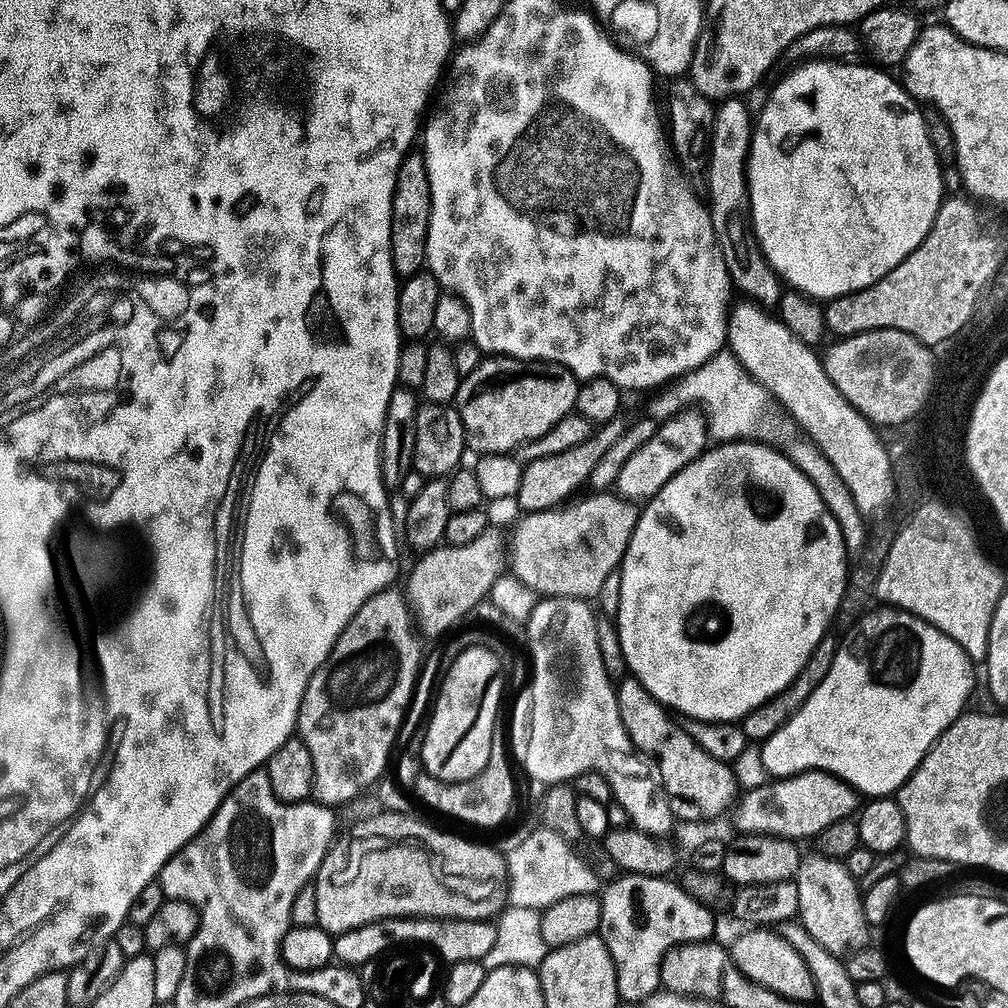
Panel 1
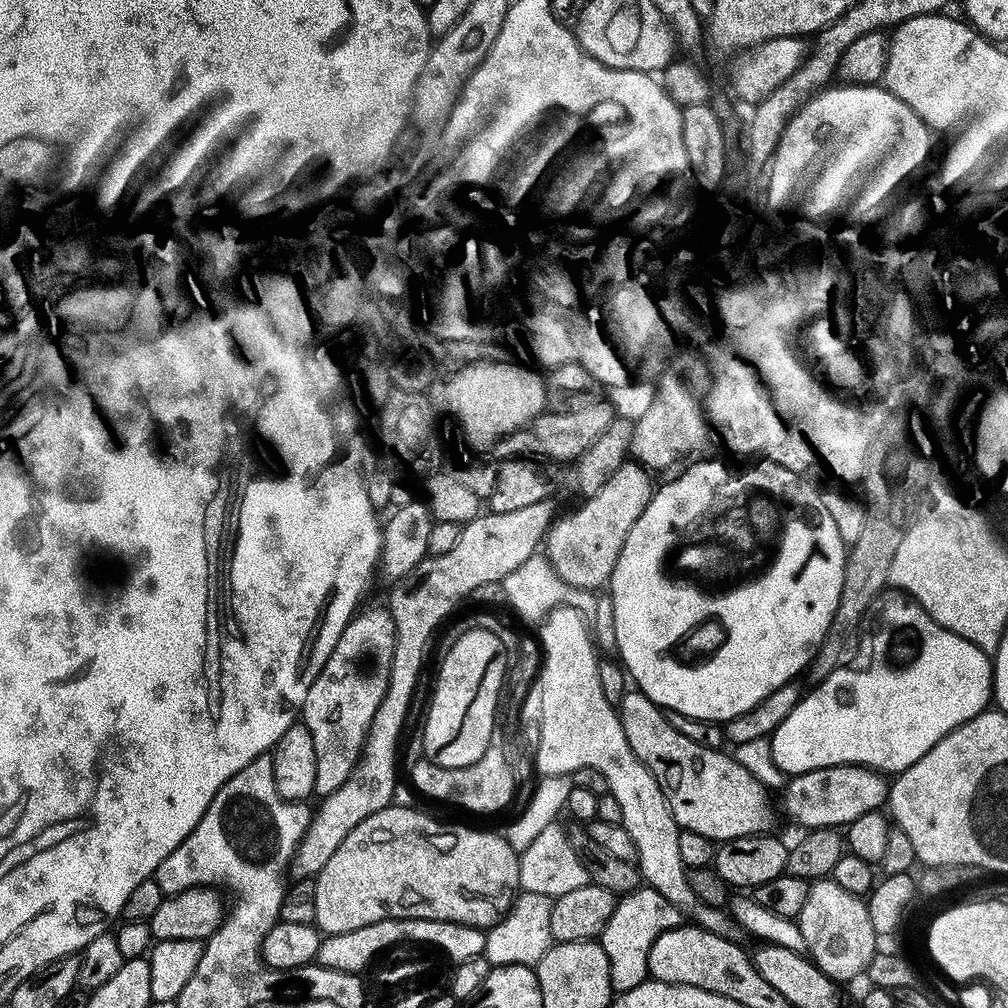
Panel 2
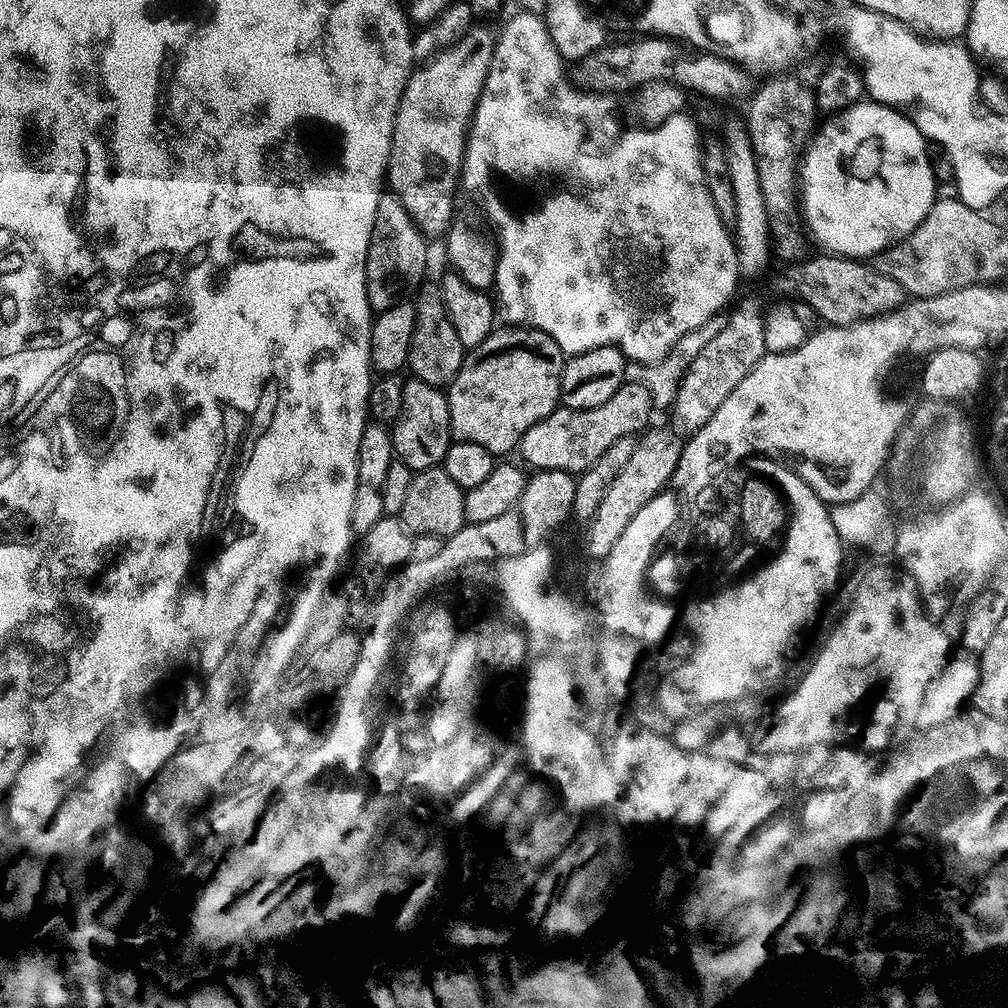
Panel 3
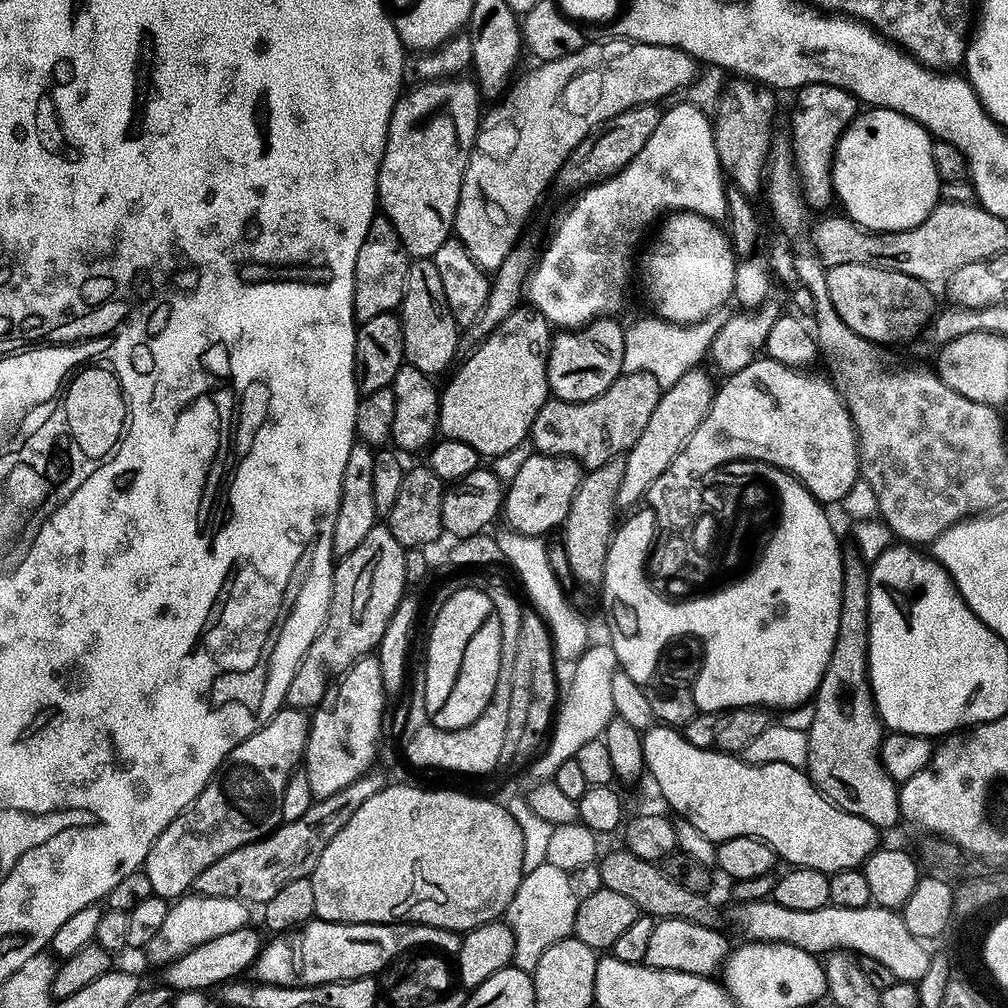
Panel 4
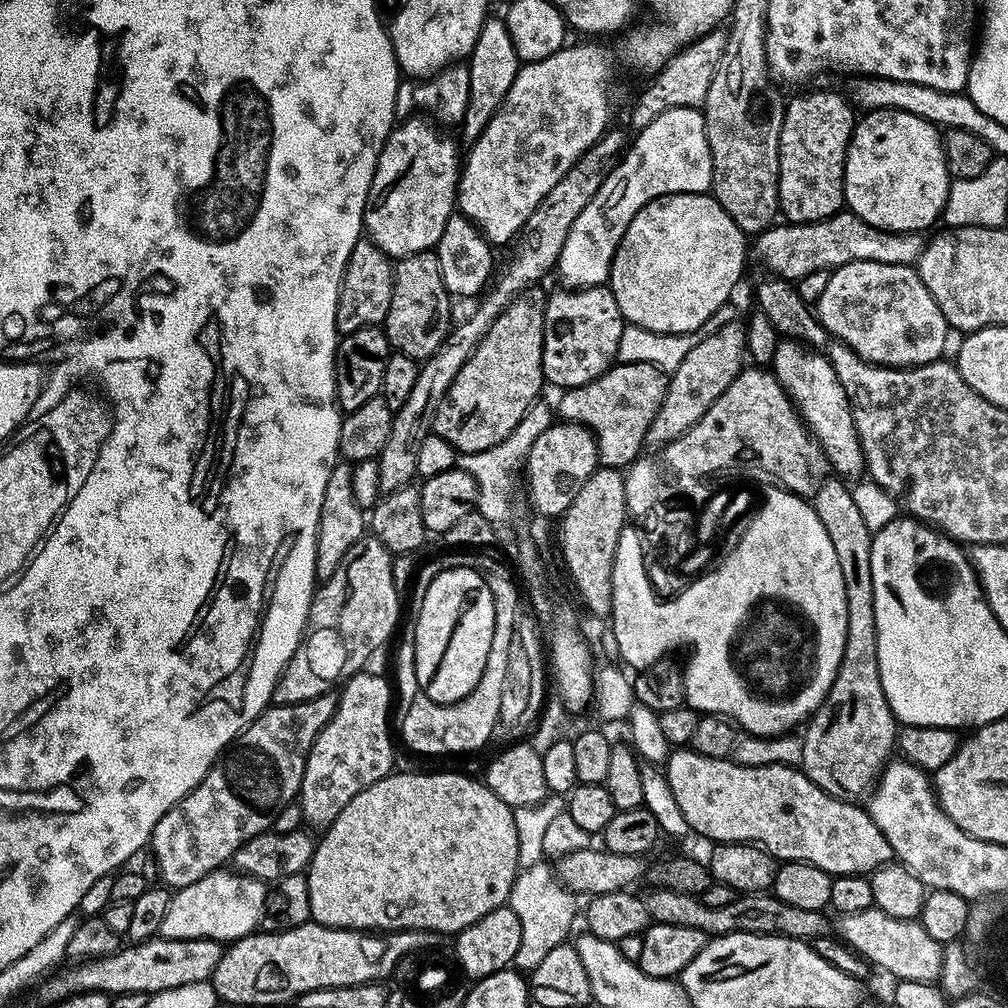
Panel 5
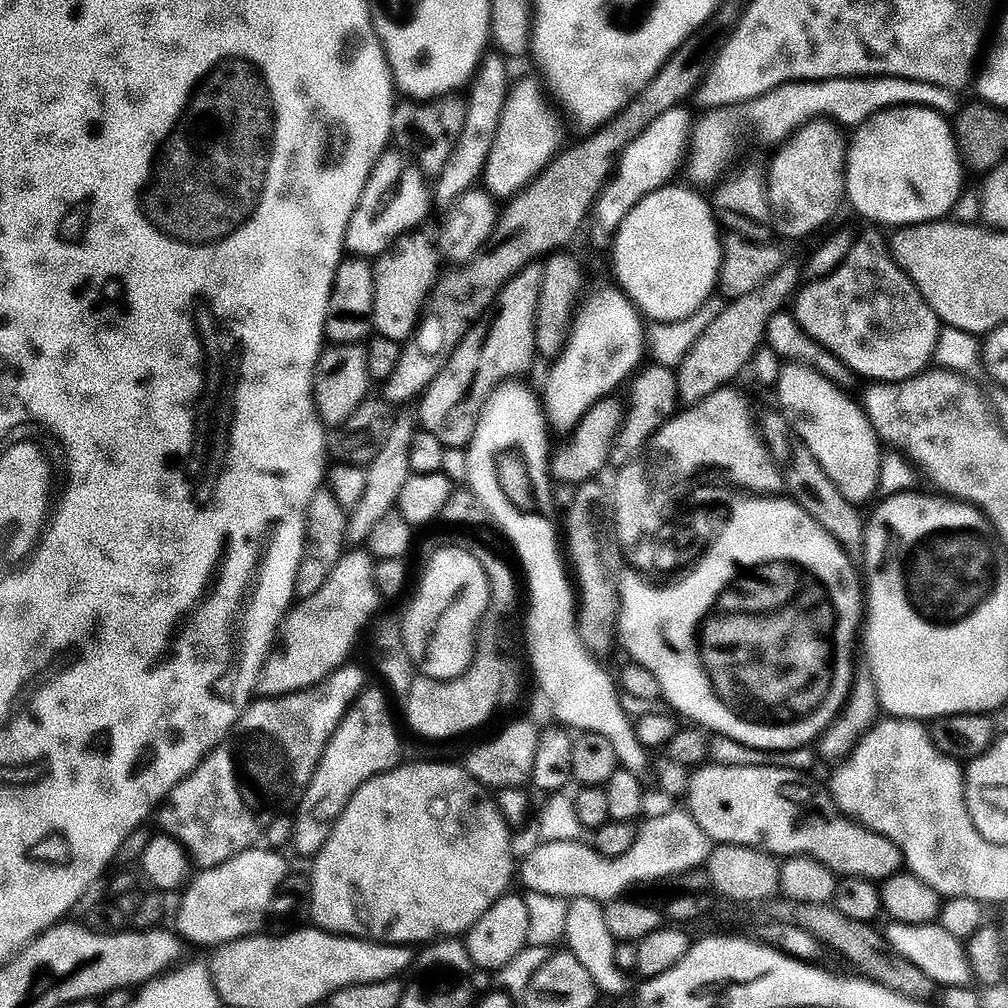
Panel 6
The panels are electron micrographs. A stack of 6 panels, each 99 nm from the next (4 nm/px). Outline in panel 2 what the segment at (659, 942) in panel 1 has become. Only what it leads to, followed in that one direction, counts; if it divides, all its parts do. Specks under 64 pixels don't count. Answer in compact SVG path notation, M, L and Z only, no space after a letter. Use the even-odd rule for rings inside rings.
M647 886L625 893L616 903L614 914L603 928L600 943L606 952L610 966L611 986L617 993L633 989L648 976L650 946L670 928L682 922L679 908L668 902L662 894Z

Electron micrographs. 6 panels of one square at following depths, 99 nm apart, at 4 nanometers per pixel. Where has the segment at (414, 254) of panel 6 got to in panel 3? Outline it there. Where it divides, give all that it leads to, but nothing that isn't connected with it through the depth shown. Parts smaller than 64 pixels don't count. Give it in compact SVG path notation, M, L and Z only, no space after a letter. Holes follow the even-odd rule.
M425 282L420 285L414 296L416 321L414 322L414 338L410 342L407 367L412 368L411 375L415 379L426 382L441 390L447 389L454 382L458 370L462 366L466 349L458 342L458 334L454 331L454 322L450 322L450 314L444 305L439 283Z

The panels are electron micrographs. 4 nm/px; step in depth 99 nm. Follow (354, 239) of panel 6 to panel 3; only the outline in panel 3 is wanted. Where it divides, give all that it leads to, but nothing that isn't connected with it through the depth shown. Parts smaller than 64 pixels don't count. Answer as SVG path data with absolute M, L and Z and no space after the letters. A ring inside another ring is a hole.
M480 22L473 23L452 45L421 63L404 87L394 118L386 184L402 202L402 206L406 206L410 218L425 237L443 237L454 223L452 207L456 204L456 188L458 192L460 170L464 167L464 143L468 140L468 125L472 123L472 115L478 106L478 98L482 94L482 86L494 58L496 37L495 31L483 28Z

